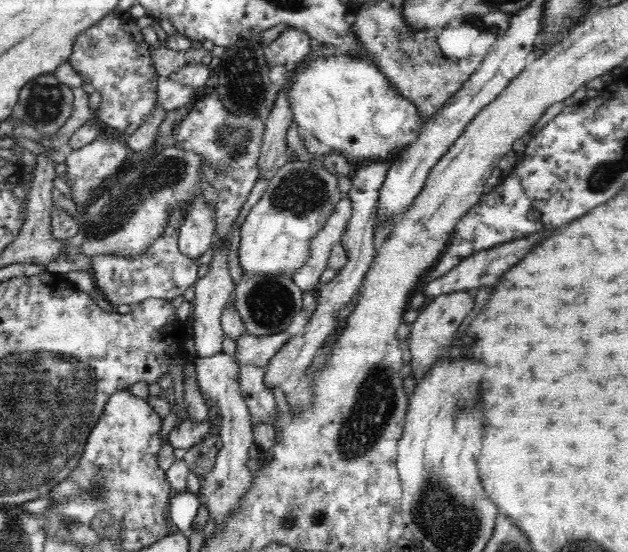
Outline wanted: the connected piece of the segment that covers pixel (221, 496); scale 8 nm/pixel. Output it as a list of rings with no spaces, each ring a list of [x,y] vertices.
[[[223,351],[213,355],[213,357],[197,357],[195,359],[195,373],[197,373],[197,385],[201,387],[205,397],[211,397],[221,411],[221,421],[223,421],[223,429],[221,429],[221,439],[223,439],[223,449],[217,457],[215,469],[211,469],[211,473],[207,475],[207,479],[201,483],[201,493],[209,509],[209,515],[217,521],[217,529],[221,529],[221,525],[225,523],[229,511],[233,511],[237,507],[237,503],[241,501],[243,493],[247,491],[247,487],[251,487],[251,471],[245,467],[247,459],[249,459],[249,449],[255,443],[255,433],[253,433],[253,417],[251,417],[251,409],[245,403],[241,391],[239,391],[239,369],[233,361],[235,357],[227,357]]]

